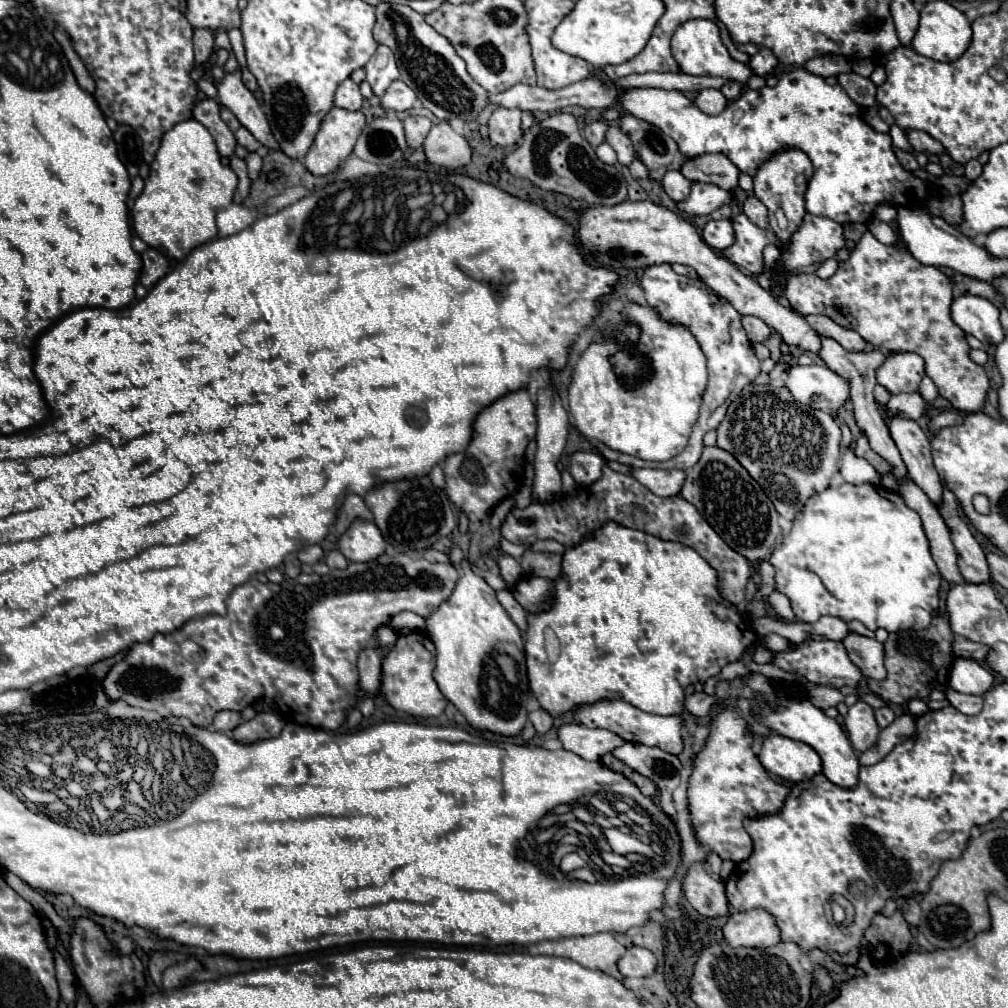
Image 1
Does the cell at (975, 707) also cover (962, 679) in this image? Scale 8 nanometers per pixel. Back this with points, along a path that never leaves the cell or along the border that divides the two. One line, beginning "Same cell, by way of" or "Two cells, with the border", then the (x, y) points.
Two cells, with the border (946, 687), (954, 689), (959, 693), (983, 696)

